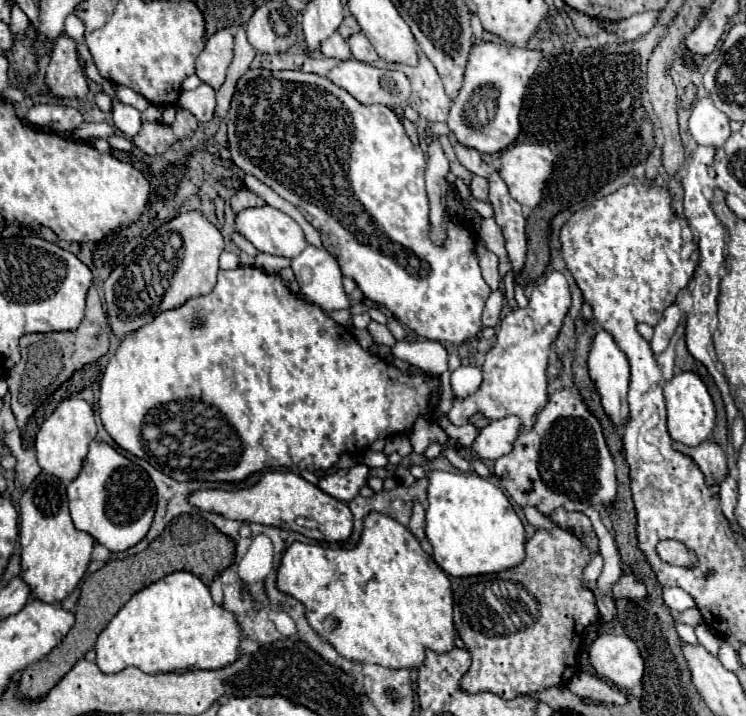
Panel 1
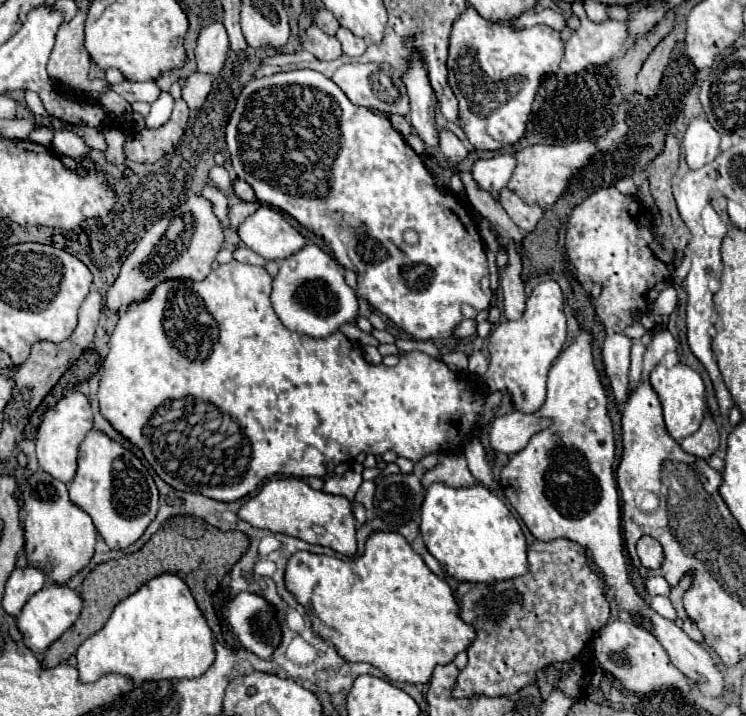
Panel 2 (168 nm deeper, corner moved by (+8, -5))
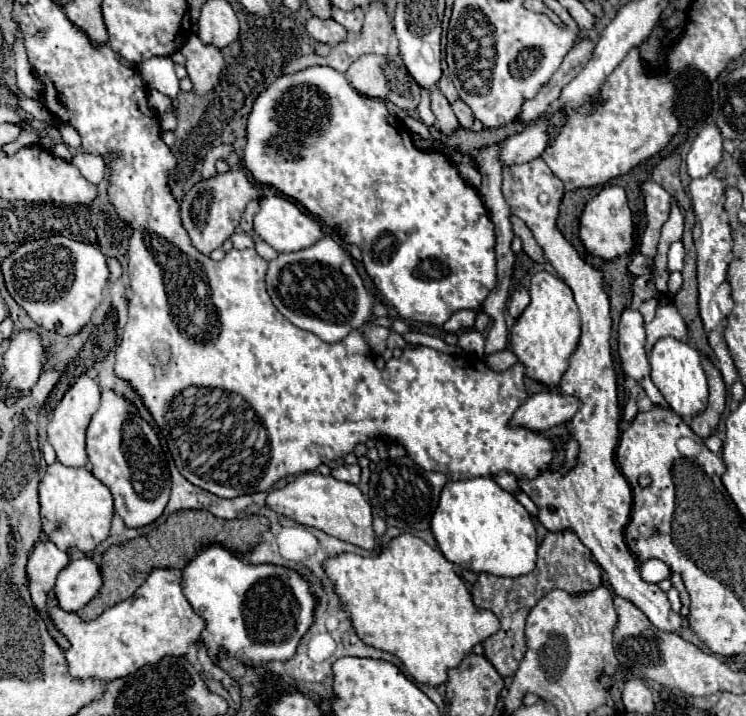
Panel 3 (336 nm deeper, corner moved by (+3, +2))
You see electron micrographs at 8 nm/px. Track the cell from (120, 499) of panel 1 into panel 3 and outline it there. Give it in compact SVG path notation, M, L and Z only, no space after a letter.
M111 390L101 394L101 406L89 422L87 456L93 476L111 490L115 514L123 518L127 528L143 528L163 514L169 500L171 478L157 434L139 416L135 406Z

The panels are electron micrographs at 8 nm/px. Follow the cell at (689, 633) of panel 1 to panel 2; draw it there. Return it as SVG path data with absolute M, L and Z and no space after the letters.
M664 595L650 597L650 605L652 605L662 617L666 617L666 619L676 619L676 611L674 611L674 607L672 607L672 603L670 603L668 597L664 597Z

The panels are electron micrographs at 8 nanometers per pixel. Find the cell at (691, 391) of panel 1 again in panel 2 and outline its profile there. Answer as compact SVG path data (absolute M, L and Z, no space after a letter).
M656 365L654 371L650 373L650 385L652 389L656 391L660 403L662 403L662 409L664 409L664 421L666 421L666 429L668 433L680 441L688 435L692 435L702 419L704 419L704 413L706 413L706 405L704 405L704 383L702 383L702 377L688 365L674 365L674 367L664 367L664 365Z

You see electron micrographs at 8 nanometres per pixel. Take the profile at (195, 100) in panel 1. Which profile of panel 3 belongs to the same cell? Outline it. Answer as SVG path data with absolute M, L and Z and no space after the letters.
M191 34L189 40L183 44L181 52L187 58L185 68L193 82L193 90L199 96L207 94L215 86L215 82L219 80L219 74L223 70L221 50L201 44L201 40L195 34Z

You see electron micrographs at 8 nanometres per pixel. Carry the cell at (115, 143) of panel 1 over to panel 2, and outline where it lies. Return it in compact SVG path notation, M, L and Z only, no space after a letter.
M60 131L54 135L52 139L52 145L50 145L58 155L68 155L68 157L82 157L84 153L88 153L90 149L84 145L82 137L74 135L74 133L68 133L68 131Z

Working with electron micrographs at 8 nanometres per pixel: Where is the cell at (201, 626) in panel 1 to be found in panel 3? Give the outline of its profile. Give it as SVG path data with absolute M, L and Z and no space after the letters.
M169 568L153 570L131 598L107 608L97 620L81 622L77 614L61 612L55 598L49 598L49 614L71 644L65 652L69 674L75 678L95 676L105 682L129 676L147 664L157 664L165 656L185 656L205 630L205 620L193 610L181 590L181 576Z

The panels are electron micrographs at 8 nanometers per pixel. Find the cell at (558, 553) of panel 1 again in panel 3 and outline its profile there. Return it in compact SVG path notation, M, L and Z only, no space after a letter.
M547 532L547 536L543 538L537 550L537 566L531 574L517 576L517 578L479 574L477 582L471 586L473 604L485 610L491 610L501 622L501 630L483 642L485 658L493 664L493 668L503 678L513 676L519 668L521 658L527 652L525 620L531 608L555 588L565 590L571 596L579 596L595 590L599 584L601 584L601 568L595 564L589 548L585 548L573 532Z

